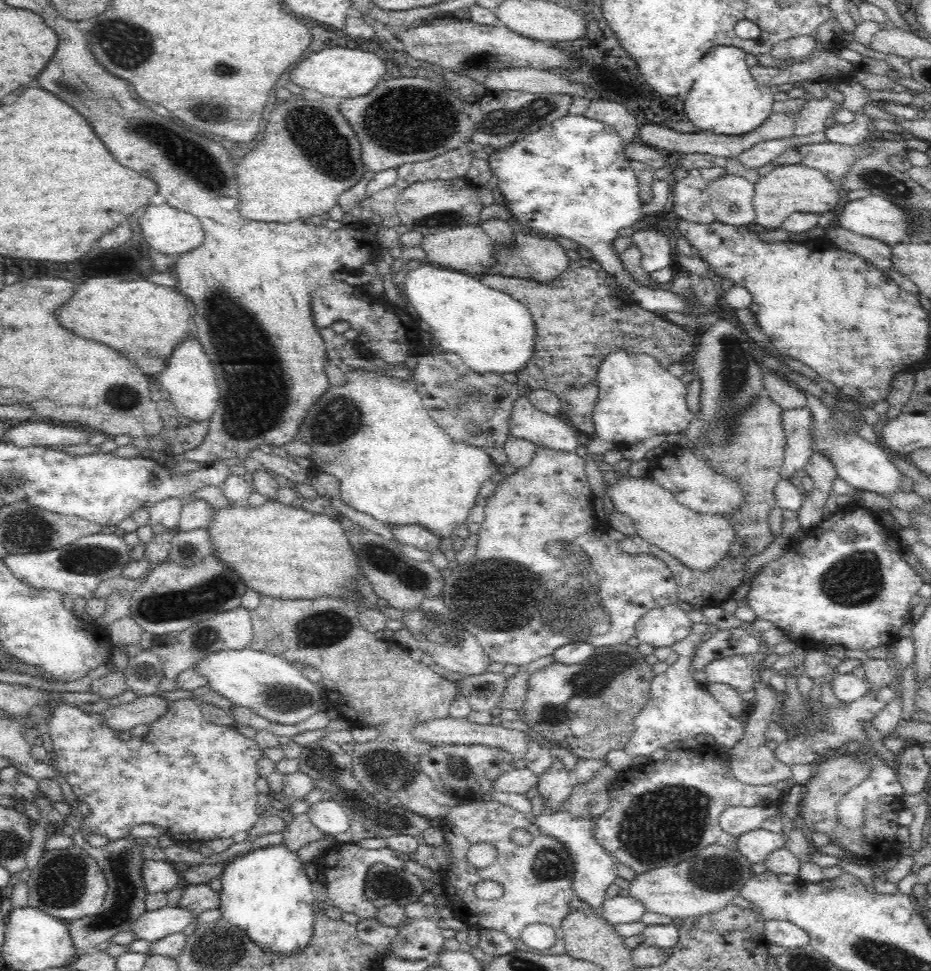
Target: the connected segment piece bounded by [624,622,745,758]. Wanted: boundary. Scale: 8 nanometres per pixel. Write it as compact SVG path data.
M704 622L691 623L686 636L670 644L670 648L678 653L678 660L671 664L664 674L658 674L652 680L650 700L642 708L641 714L636 716L634 734L630 736L630 742L624 749L630 757L650 758L659 748L676 741L684 742L699 734L714 736L715 745L728 752L740 738L743 738L745 724L724 711L705 689L705 685L696 682L691 672L690 656L694 654L694 646L702 642L707 626Z

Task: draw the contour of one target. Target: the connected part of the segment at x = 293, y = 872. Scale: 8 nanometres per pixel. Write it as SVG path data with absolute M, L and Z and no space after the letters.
M282 843L256 848L252 852L238 855L222 868L219 909L223 919L240 927L256 944L264 950L278 954L292 954L308 944L314 926L313 882L308 878L304 864L297 850L290 850Z

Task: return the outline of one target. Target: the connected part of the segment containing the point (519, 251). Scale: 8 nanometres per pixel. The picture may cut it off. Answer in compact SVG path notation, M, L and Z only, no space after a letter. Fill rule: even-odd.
M514 231L514 239L516 244L512 250L503 250L497 246L495 252L498 262L487 270L488 273L502 274L506 277L524 278L541 284L552 284L558 276L562 276L571 261L567 256L567 251L556 240L548 240L547 238L534 238L528 234Z

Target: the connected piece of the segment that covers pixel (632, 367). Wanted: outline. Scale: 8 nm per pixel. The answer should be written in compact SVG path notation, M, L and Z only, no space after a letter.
M612 352L604 356L596 376L598 398L592 420L596 436L606 442L636 444L654 434L682 432L694 418L686 404L686 385L653 356Z

